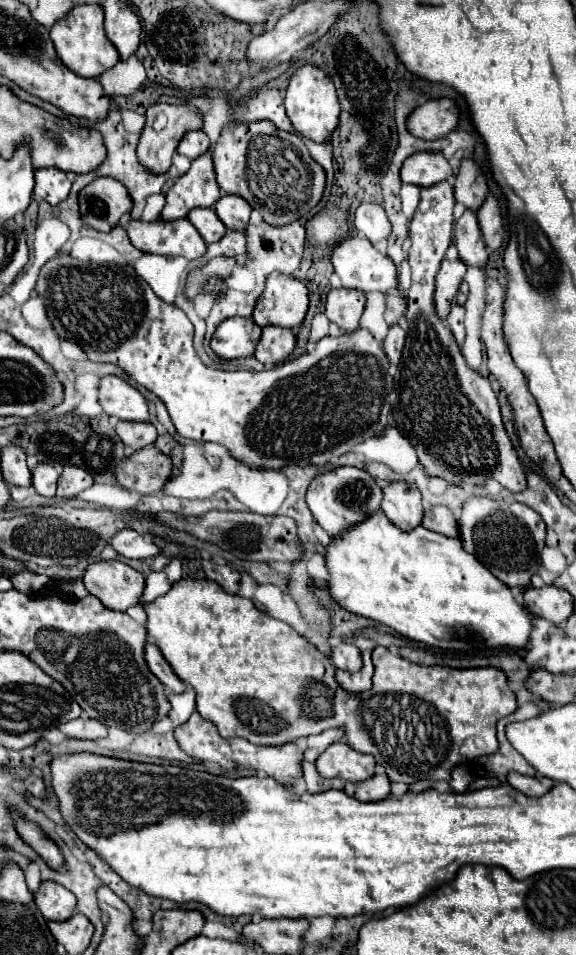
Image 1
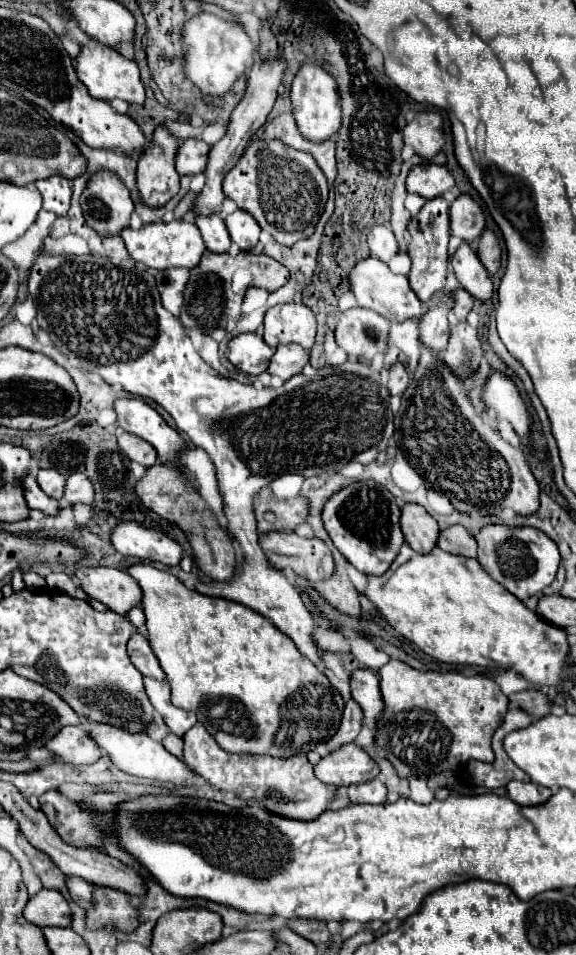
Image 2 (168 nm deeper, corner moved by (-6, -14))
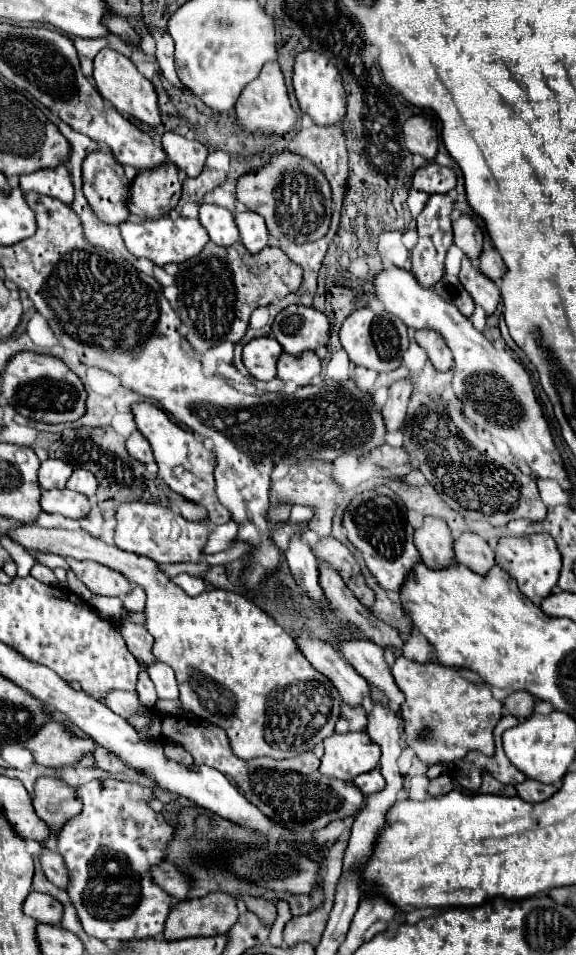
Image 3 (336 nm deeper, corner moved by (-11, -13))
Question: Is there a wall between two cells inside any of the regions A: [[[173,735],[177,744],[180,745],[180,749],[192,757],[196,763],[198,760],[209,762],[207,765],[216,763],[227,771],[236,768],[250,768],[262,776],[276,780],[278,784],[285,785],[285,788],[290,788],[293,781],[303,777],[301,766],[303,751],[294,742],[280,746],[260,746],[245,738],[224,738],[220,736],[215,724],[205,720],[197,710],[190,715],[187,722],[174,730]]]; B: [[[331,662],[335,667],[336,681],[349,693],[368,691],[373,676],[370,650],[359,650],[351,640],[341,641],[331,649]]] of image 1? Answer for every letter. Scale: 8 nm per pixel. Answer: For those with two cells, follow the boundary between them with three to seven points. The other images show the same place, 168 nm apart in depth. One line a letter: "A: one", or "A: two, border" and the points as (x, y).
A: one
B: two, border (361, 651), (362, 664), (359, 670), (350, 672), (335, 669)

